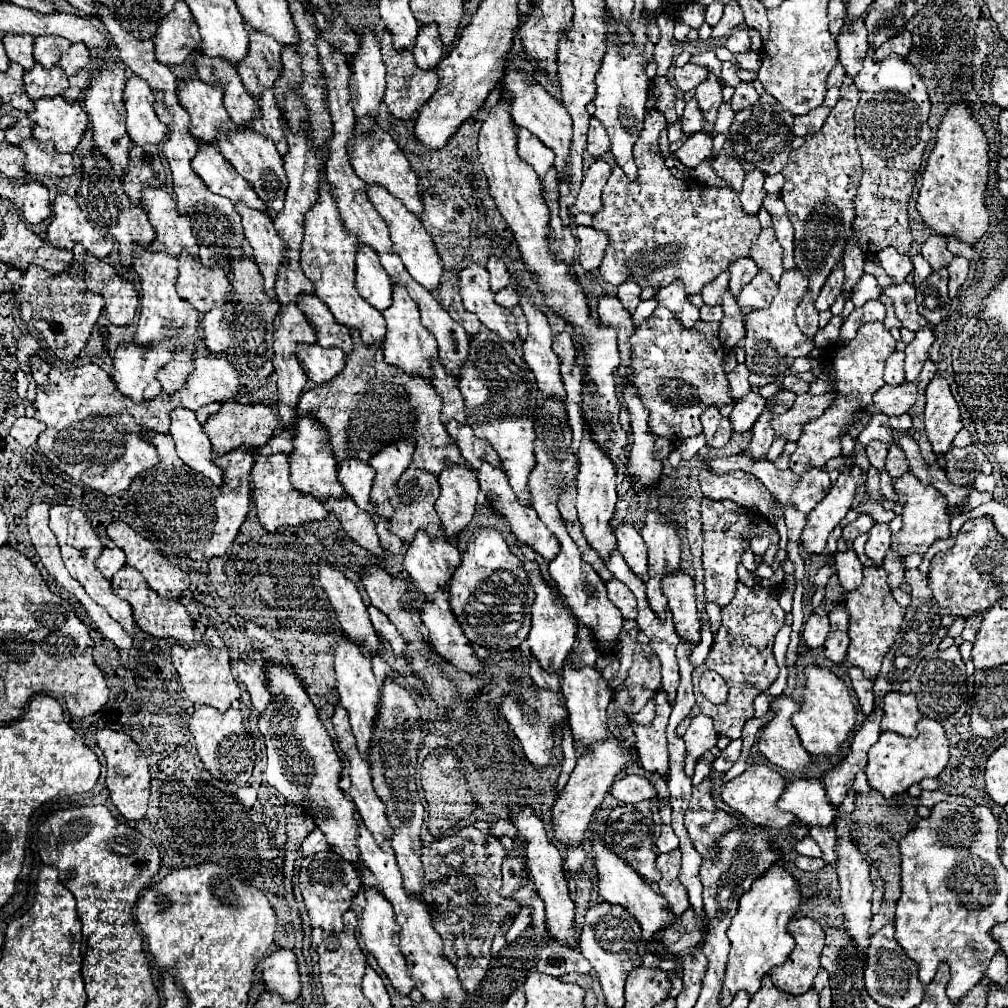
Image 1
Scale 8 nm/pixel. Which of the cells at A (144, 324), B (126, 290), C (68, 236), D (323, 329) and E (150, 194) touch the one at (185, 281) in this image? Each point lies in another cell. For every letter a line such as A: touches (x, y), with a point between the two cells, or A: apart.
A: touches (177, 291)
B: apart
C: apart
D: apart
E: touches (189, 256)

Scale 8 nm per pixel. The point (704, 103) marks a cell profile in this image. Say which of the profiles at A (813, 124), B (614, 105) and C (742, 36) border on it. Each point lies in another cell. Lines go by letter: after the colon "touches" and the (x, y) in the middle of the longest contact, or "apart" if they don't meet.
A: apart
B: apart
C: apart

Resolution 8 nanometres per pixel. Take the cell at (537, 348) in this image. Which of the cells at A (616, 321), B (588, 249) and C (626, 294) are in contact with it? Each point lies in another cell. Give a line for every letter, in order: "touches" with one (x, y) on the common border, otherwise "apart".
A: apart
B: apart
C: apart

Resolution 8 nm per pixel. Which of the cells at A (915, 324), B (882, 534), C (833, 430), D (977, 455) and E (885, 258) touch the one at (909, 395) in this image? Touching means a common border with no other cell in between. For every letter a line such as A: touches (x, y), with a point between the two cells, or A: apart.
A: apart
B: apart
C: touches (871, 399)
D: apart
E: apart

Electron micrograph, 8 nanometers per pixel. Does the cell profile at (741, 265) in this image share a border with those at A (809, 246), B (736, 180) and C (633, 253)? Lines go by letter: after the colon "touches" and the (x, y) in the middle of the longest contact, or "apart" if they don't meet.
A: apart
B: apart
C: touches (736, 260)

